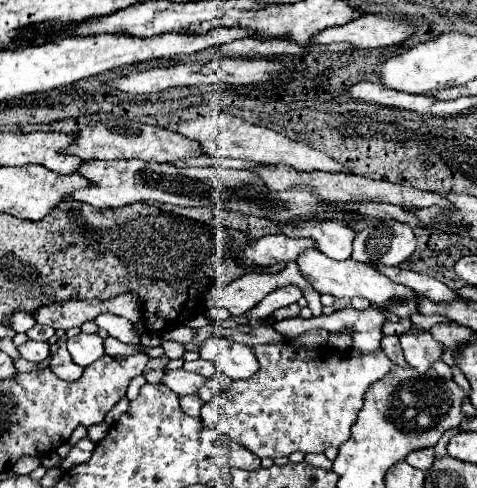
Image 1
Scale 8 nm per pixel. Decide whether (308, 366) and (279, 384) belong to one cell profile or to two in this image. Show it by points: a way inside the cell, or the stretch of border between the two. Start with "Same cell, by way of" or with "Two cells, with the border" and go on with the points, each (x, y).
Same cell, by way of (296, 378)

